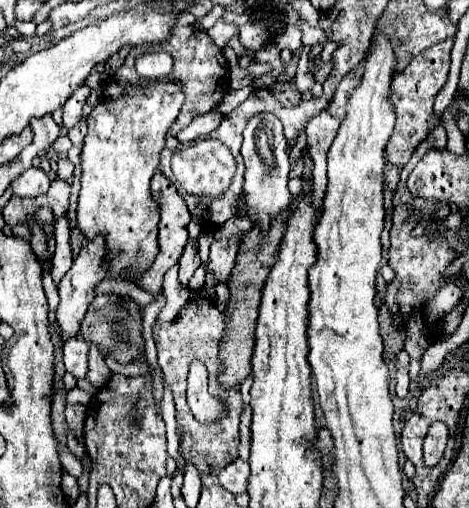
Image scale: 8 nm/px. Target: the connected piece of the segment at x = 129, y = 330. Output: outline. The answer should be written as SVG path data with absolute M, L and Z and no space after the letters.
M100 295L92 301L88 307L88 313L80 325L80 333L84 339L90 339L98 343L102 353L112 353L116 361L120 363L132 363L142 351L144 351L144 339L142 339L142 319L140 319L140 307L130 297L118 297L118 295Z

